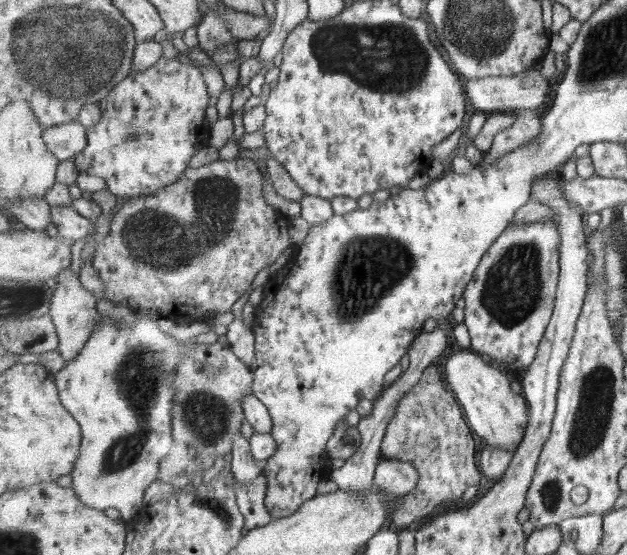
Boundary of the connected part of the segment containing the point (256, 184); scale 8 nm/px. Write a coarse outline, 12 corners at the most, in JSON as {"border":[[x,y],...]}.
{"border":[[253,160],[130,197],[112,303],[227,313],[291,245]]}

